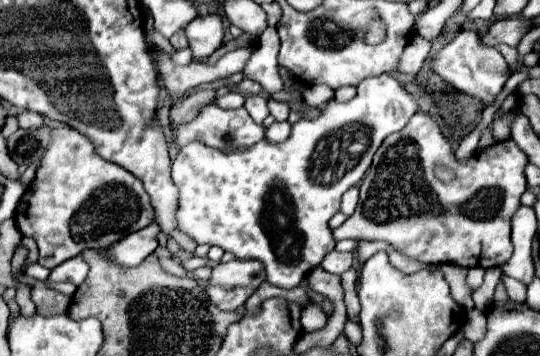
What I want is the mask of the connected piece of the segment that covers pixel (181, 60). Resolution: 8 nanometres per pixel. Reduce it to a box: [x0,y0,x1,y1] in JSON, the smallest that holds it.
[161,47,193,65]

